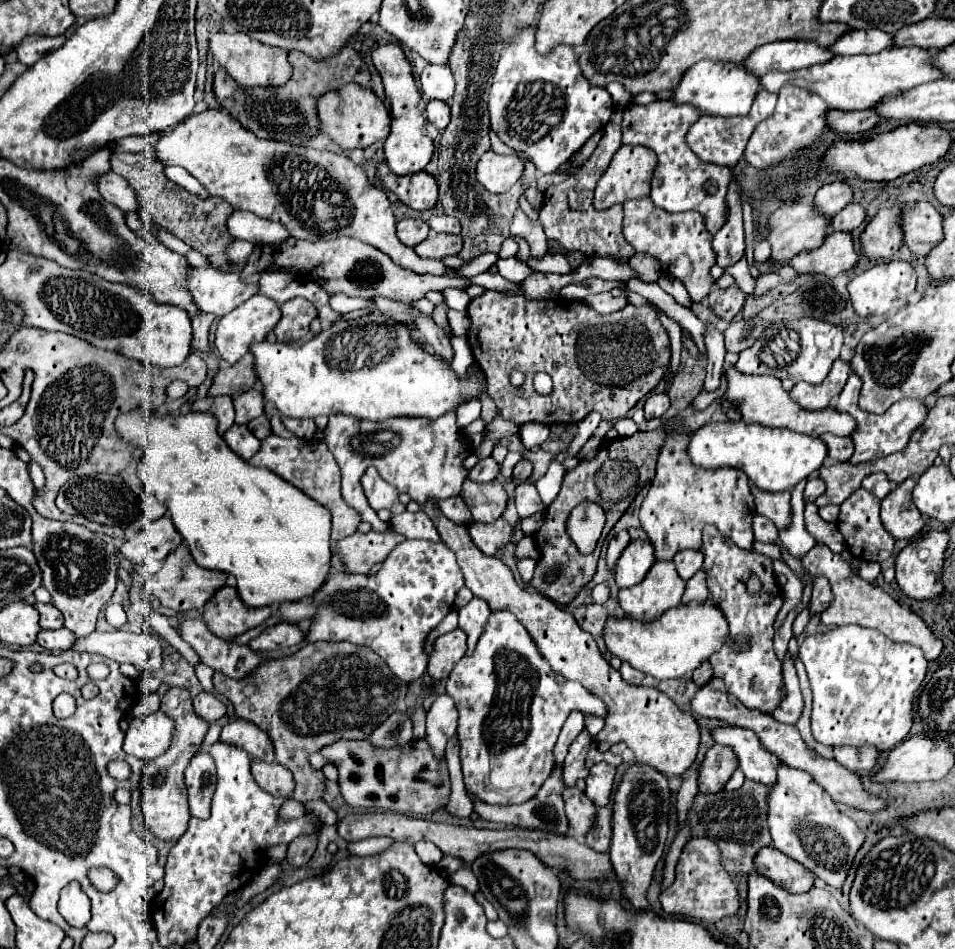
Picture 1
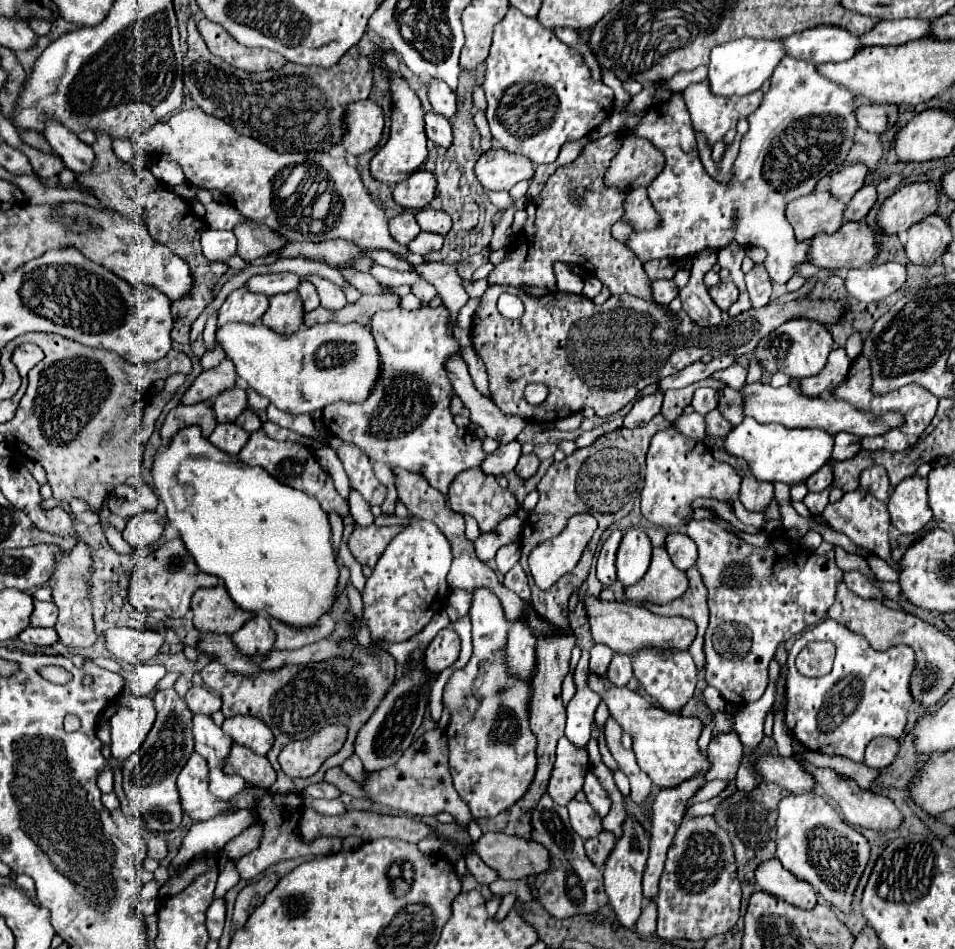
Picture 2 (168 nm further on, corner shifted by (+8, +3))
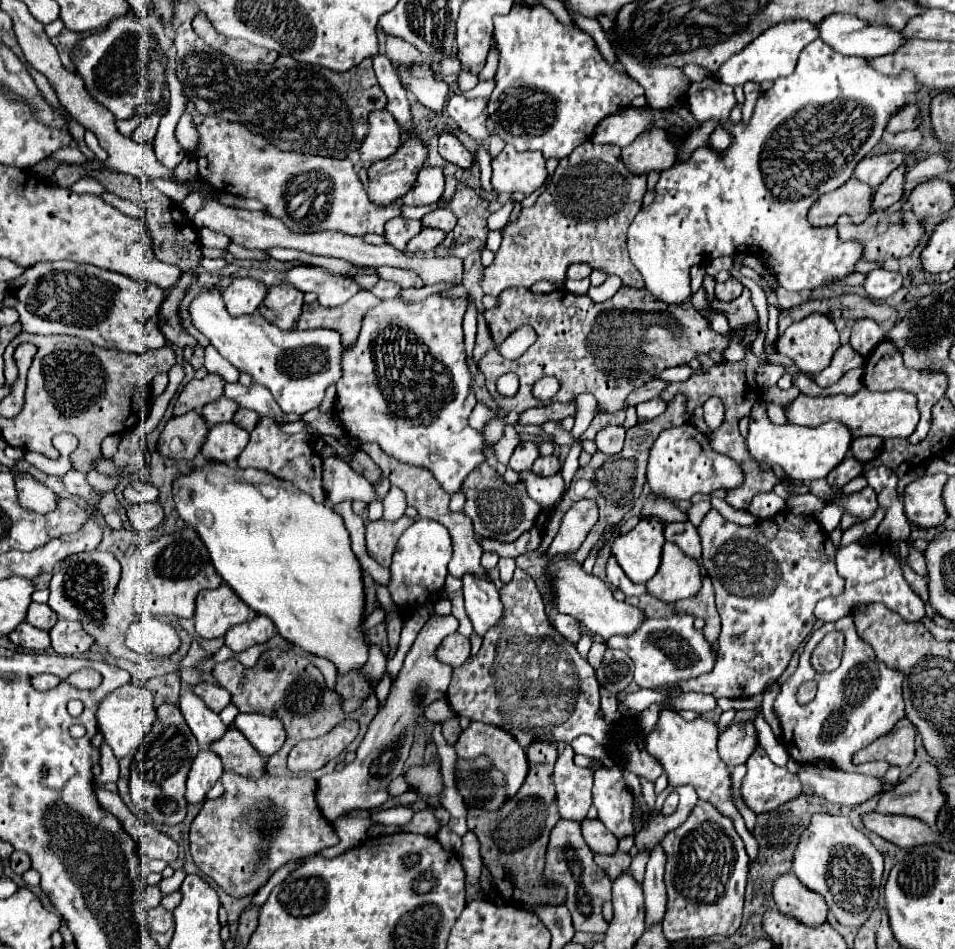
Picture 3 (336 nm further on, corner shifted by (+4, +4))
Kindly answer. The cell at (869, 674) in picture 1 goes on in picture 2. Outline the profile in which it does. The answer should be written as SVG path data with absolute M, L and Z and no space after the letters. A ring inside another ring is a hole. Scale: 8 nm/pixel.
M826 618L818 626L798 636L788 652L786 728L790 730L792 738L810 752L836 754L862 764L864 748L870 740L878 736L902 736L906 712L912 704L908 688L912 670L914 652L908 646L894 646L886 652L876 652L870 648L864 636L852 634L836 620ZM814 640L828 640L836 646L834 668L822 678L806 678L794 666L798 652Z

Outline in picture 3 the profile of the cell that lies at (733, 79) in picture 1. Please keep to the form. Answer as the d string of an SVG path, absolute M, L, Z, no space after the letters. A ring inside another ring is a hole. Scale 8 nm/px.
M788 21L788 23L778 23L774 27L770 27L768 31L764 31L762 35L756 37L756 41L748 43L740 53L734 53L728 61L724 61L720 65L720 69L716 71L716 77L730 85L730 87L742 87L748 81L752 83L764 83L764 81L774 81L778 77L784 77L788 73L792 73L792 69L796 67L796 59L800 55L800 51L818 37L818 27L810 25L808 21Z

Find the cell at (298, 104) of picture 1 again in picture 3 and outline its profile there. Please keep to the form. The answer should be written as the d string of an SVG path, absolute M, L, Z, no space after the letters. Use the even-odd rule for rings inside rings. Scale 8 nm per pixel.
M176 3L174 17L176 77L198 113L240 123L282 151L346 159L360 147L368 131L368 113L386 105L384 91L372 71L372 57L344 73L304 65L292 57L280 57L274 65L240 63L208 47L194 33L192 19L198 11L194 3ZM370 73L372 77L368 77Z

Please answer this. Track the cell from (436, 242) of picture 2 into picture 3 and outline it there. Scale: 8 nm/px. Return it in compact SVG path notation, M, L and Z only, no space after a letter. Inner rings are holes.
M422 229L422 233L418 233L406 247L406 251L416 253L416 251L432 251L436 249L442 241L444 241L444 233L440 229Z

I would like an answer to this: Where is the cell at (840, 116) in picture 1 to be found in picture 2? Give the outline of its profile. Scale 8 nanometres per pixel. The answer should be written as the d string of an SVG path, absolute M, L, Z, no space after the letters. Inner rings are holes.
M862 104L856 110L860 128L866 132L886 132L888 116L896 112L894 104Z

